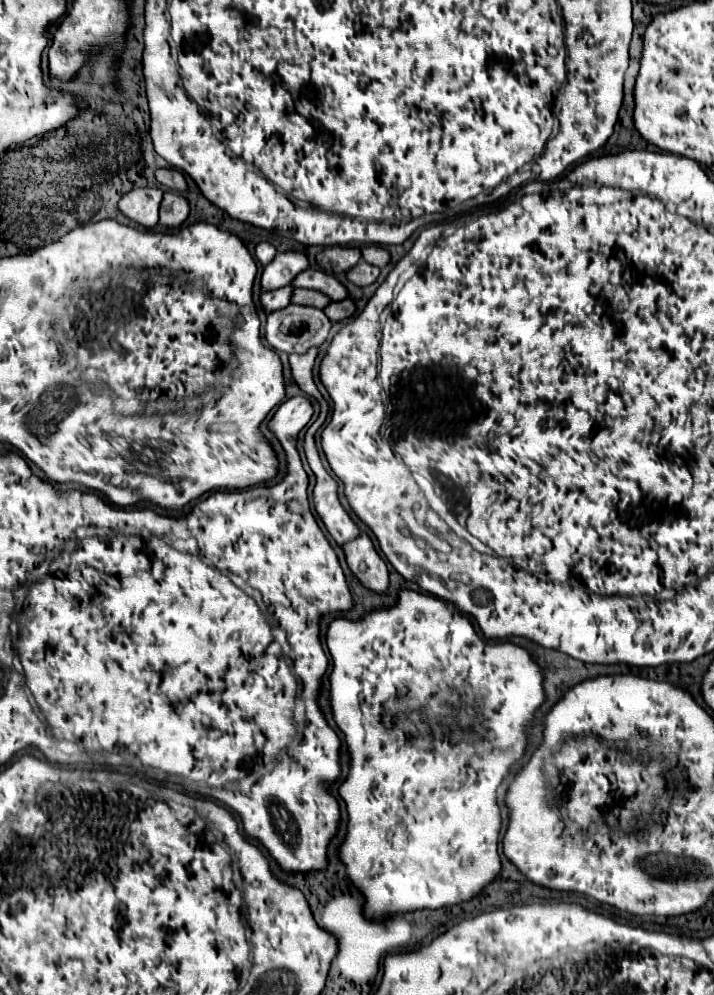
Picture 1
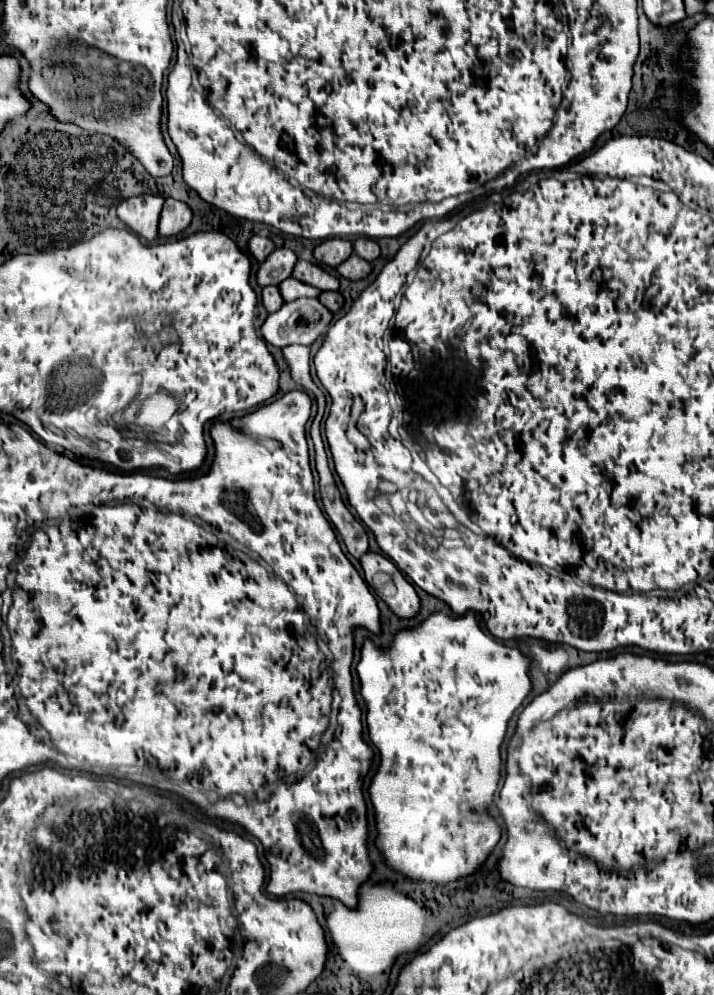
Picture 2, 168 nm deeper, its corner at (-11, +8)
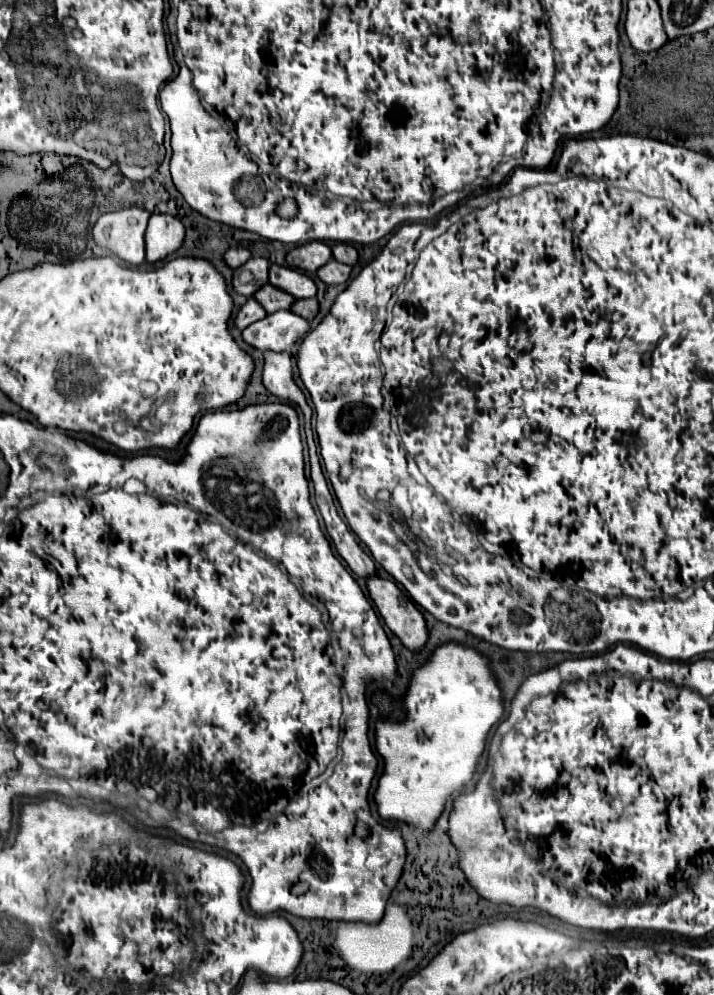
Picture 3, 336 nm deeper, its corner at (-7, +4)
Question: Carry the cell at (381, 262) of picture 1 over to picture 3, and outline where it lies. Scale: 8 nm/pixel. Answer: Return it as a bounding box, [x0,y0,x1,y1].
[331,244,359,266]

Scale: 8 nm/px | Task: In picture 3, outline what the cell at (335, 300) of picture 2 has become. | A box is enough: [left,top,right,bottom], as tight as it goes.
[291,298,319,320]

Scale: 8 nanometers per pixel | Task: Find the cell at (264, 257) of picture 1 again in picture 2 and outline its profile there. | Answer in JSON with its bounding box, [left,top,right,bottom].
[247,236,273,262]

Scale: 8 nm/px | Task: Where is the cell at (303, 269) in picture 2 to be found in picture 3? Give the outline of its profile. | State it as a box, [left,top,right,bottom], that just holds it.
[269,264,317,298]

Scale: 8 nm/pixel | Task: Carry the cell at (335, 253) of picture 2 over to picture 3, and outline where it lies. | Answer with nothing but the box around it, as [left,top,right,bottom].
[287,242,331,274]

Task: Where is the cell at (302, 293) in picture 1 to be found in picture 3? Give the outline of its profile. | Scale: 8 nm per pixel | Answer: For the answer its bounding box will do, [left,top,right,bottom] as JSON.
[255,284,295,314]

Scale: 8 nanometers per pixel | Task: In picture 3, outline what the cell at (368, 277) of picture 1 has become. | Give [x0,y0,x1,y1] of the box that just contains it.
[317,260,351,284]

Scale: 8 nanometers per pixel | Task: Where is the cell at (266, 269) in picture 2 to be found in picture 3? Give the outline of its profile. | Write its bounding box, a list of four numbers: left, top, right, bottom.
[233,258,269,296]

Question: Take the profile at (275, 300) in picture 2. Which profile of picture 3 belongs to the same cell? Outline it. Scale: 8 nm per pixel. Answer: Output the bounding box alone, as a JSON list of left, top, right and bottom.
[235,298,267,330]

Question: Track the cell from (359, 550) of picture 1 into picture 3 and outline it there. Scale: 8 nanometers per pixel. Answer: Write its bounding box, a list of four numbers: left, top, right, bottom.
[367,574,427,650]

